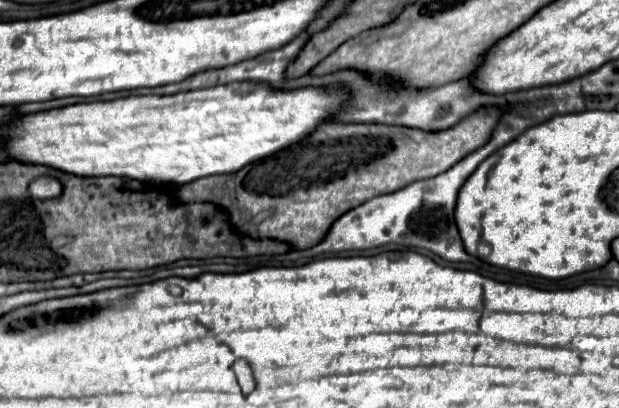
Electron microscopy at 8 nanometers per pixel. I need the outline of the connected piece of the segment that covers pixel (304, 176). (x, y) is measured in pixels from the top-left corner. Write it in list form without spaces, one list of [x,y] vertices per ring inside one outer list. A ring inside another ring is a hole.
[[[482,108],[450,130],[434,134],[402,126],[324,122],[300,142],[248,164],[240,172],[204,176],[174,186],[172,198],[176,204],[212,202],[228,214],[232,228],[242,236],[280,240],[286,242],[290,250],[306,250],[318,244],[332,222],[344,212],[374,196],[438,176],[472,150],[484,146],[500,114],[502,110],[498,108]],[[232,182],[236,200],[232,200]]]

